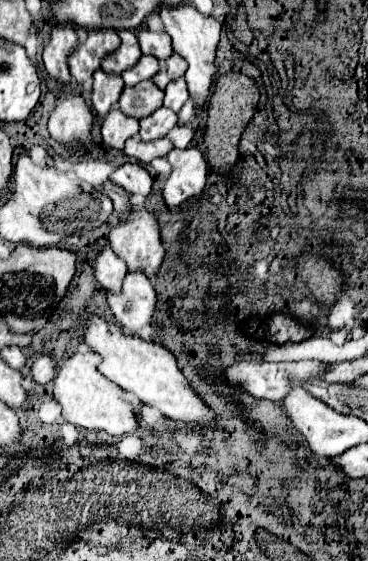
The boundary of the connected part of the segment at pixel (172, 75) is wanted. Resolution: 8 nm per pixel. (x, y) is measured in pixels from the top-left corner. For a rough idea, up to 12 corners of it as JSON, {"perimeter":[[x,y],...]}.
{"perimeter":[[179,54],[165,60],[153,76],[161,90],[185,76],[185,60]]}

